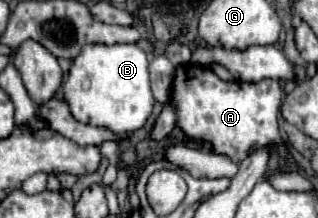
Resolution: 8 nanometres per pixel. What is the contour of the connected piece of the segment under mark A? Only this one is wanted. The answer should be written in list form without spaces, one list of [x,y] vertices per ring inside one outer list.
[[[188,62],[174,72],[170,102],[176,110],[176,124],[188,138],[212,144],[214,152],[226,154],[234,158],[234,162],[242,162],[246,154],[268,144],[280,144],[280,150],[286,152],[284,140],[278,132],[278,112],[282,102],[278,80],[224,82],[208,66]]]

